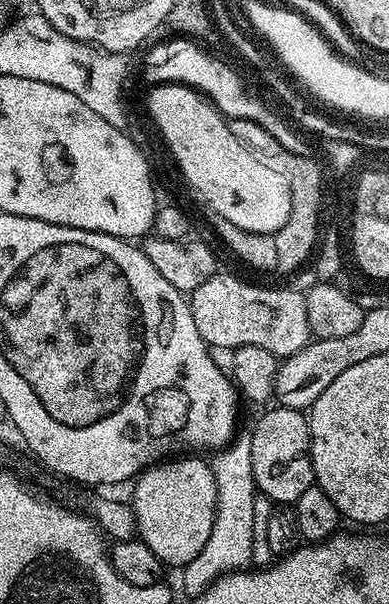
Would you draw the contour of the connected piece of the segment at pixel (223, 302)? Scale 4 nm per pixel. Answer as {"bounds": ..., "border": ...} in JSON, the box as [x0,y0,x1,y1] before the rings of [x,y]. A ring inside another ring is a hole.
{"bounds":[187,272,311,360],"border":[[[218,272],[199,284],[199,288],[188,295],[187,301],[195,328],[199,328],[199,336],[203,336],[205,345],[210,348],[218,346],[232,352],[240,346],[255,344],[284,360],[311,341],[309,313],[305,295],[300,289],[272,290],[269,286],[252,286],[233,274]]]}

